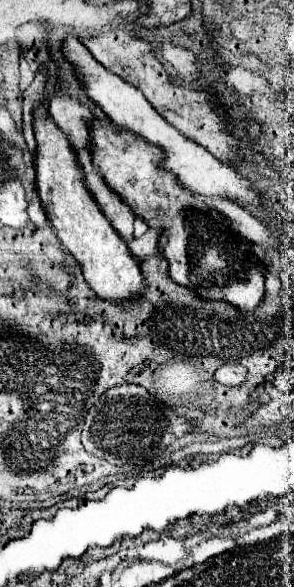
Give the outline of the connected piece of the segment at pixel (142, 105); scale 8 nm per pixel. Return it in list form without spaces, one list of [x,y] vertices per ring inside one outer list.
[[[66,38],[64,42],[64,54],[66,58],[76,64],[80,80],[88,92],[88,96],[112,118],[112,122],[122,128],[122,130],[130,130],[130,134],[138,134],[140,138],[146,138],[146,142],[150,142],[152,146],[162,148],[164,152],[164,160],[162,160],[162,168],[168,170],[170,174],[174,174],[182,186],[186,186],[186,190],[190,190],[192,194],[206,194],[206,196],[220,196],[220,198],[234,198],[242,204],[256,204],[260,206],[260,196],[258,192],[250,186],[250,182],[246,182],[234,168],[230,168],[228,164],[220,162],[218,158],[214,158],[204,146],[196,144],[194,140],[190,140],[188,136],[180,134],[172,124],[168,124],[154,108],[152,104],[142,96],[140,90],[136,90],[134,86],[130,86],[128,82],[124,82],[120,76],[112,74],[110,70],[102,68],[92,54],[88,52],[88,48],[78,40],[78,38]]]

